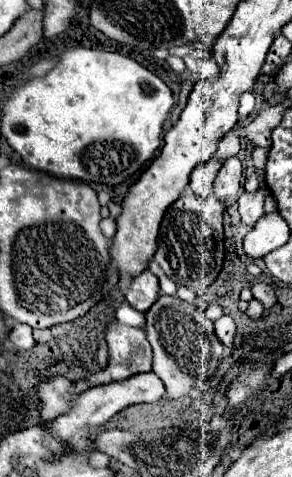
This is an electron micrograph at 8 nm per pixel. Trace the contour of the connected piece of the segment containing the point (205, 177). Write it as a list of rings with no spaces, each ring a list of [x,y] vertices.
[[[207,160],[207,162],[201,162],[193,174],[191,174],[191,190],[195,192],[195,196],[199,198],[207,198],[213,194],[213,180],[217,176],[221,168],[221,162],[217,160]]]

